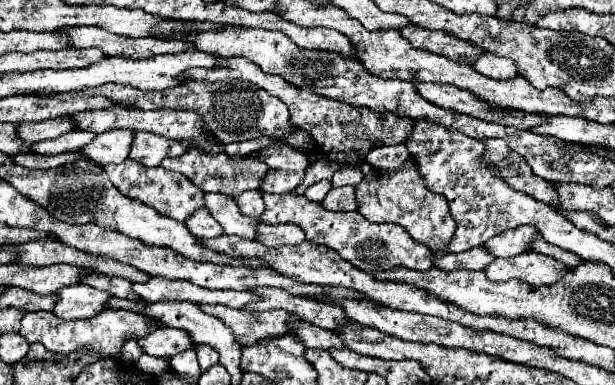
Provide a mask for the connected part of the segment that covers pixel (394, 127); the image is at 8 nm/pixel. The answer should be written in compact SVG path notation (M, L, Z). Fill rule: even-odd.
M232 57L232 59L220 59L216 61L222 63L222 67L204 71L204 69L190 69L188 71L188 81L226 81L226 79L248 79L260 89L264 89L268 95L274 95L282 99L290 113L292 113L292 123L300 129L308 129L308 133L314 137L316 145L322 149L322 153L336 161L340 165L340 171L334 173L332 185L334 187L344 187L344 185L358 185L362 181L362 173L356 169L358 163L366 161L366 155L372 151L372 145L382 147L382 145L402 145L408 141L408 133L412 133L412 119L406 117L396 117L394 113L384 113L376 115L364 107L352 107L340 101L332 101L328 97L320 97L316 93L310 93L308 89L298 89L294 85L288 85L288 81L264 73L260 67L256 67L248 59ZM348 167L348 171L346 171Z

